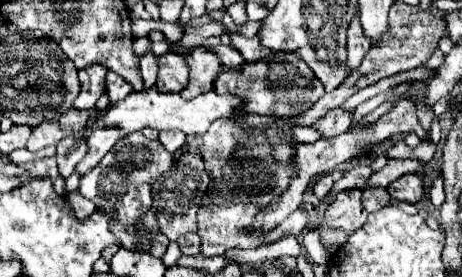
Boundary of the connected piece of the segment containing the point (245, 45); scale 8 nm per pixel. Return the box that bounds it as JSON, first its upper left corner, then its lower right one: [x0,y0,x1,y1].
[231,33,271,63]

